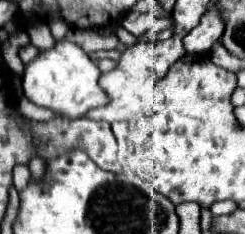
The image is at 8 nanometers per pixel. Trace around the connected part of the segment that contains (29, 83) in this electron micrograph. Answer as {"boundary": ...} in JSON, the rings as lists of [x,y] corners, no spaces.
{"boundary":[[[59,40],[55,48],[41,52],[39,58],[35,58],[31,64],[25,66],[23,90],[25,90],[25,96],[37,106],[49,108],[57,116],[75,120],[75,118],[83,118],[93,108],[101,108],[109,104],[107,94],[97,84],[99,74],[101,74],[99,68],[91,62],[91,58],[79,46],[67,40]]]}

